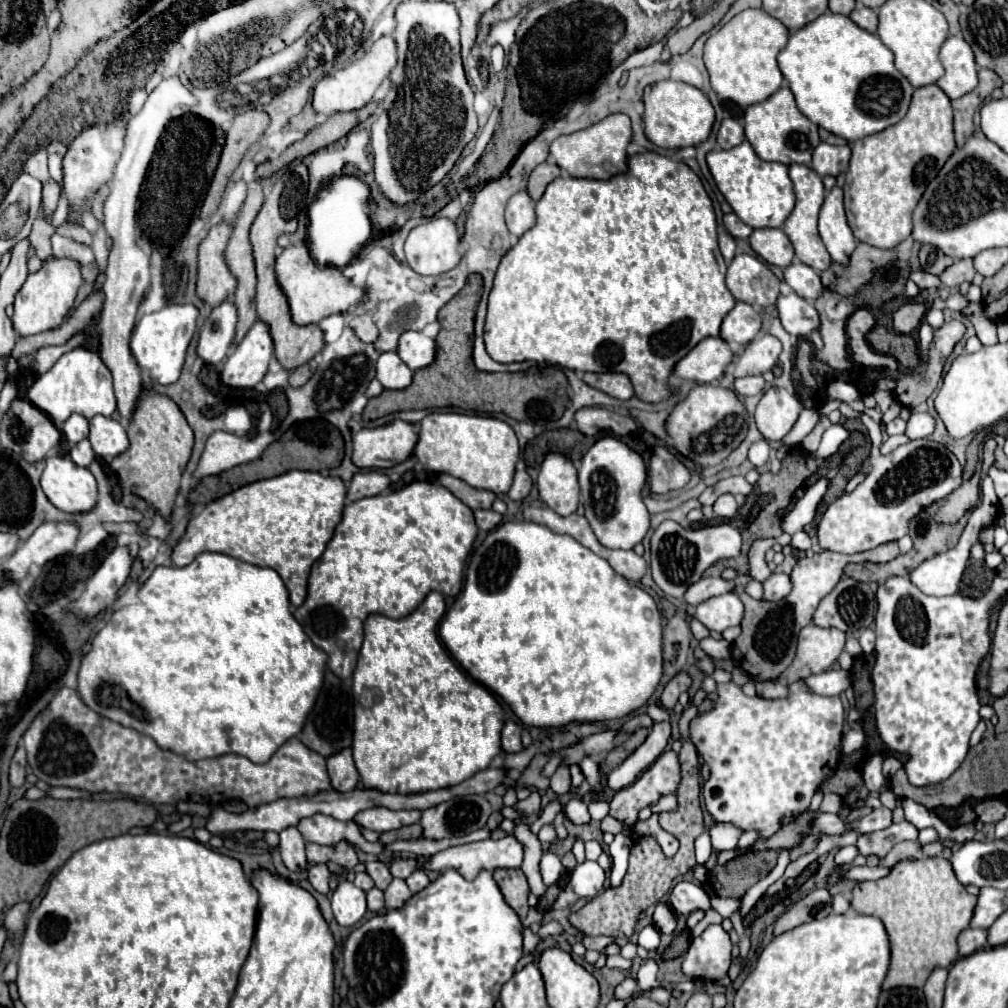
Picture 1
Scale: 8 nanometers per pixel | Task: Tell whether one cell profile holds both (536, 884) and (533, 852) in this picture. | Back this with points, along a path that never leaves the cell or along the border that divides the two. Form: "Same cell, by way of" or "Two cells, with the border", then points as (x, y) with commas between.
Same cell, by way of (531, 868)

